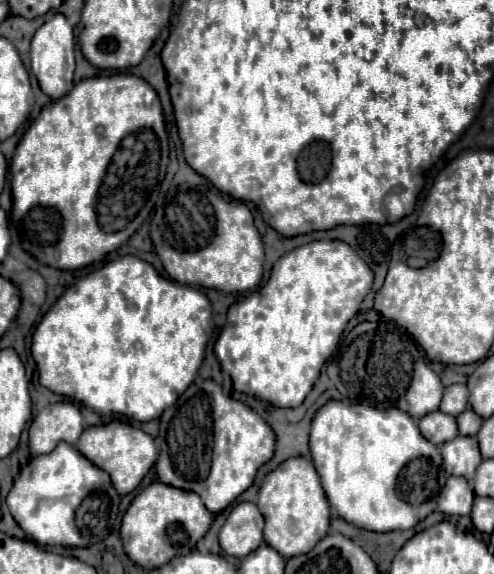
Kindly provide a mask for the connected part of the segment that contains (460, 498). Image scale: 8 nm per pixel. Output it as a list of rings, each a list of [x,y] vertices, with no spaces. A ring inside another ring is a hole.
[[[450,477],[440,491],[438,511],[446,513],[446,515],[458,515],[458,517],[470,515],[472,501],[474,501],[474,491],[468,485],[468,481]]]

